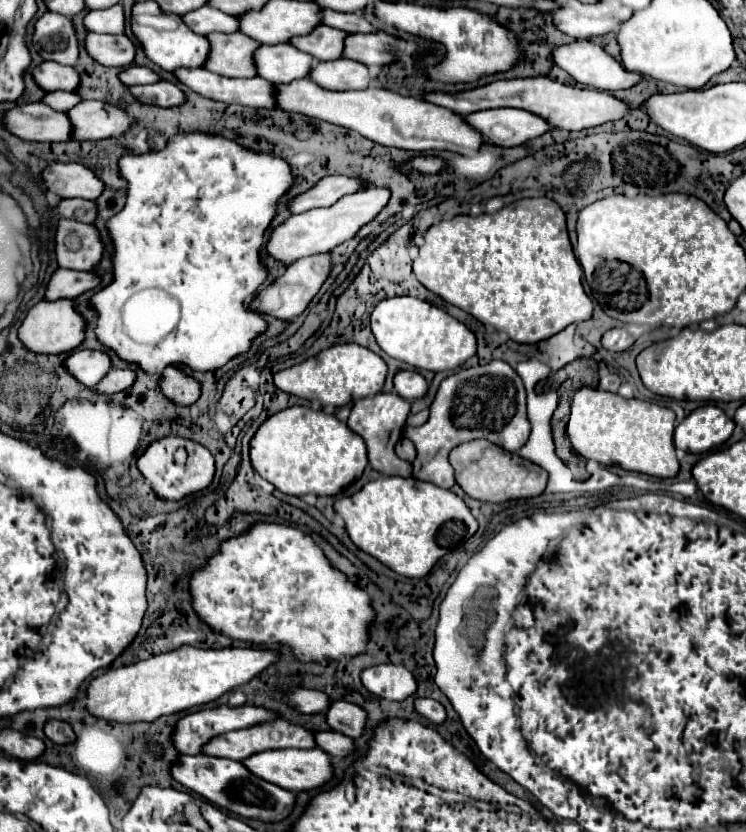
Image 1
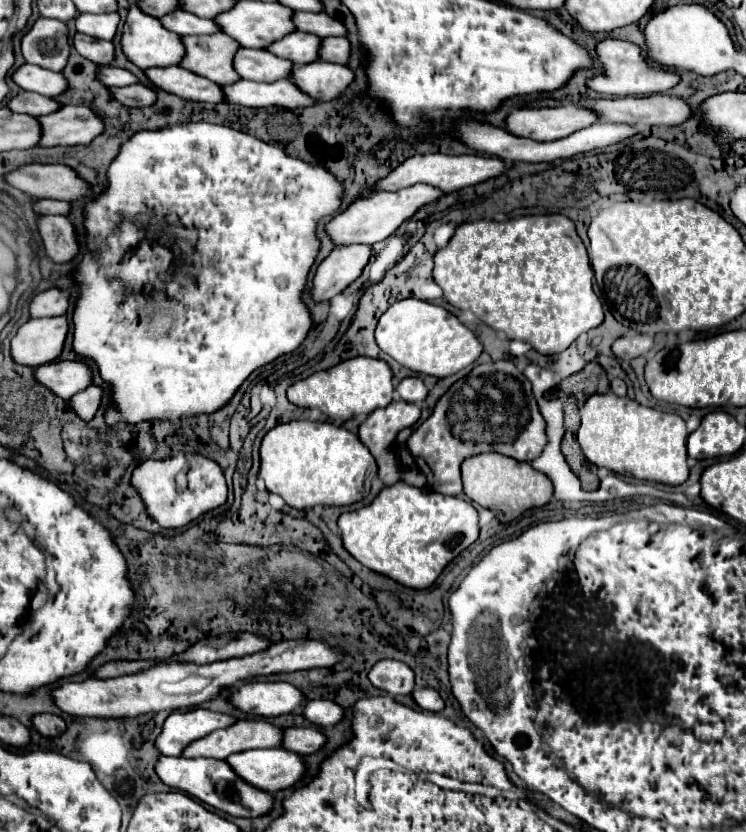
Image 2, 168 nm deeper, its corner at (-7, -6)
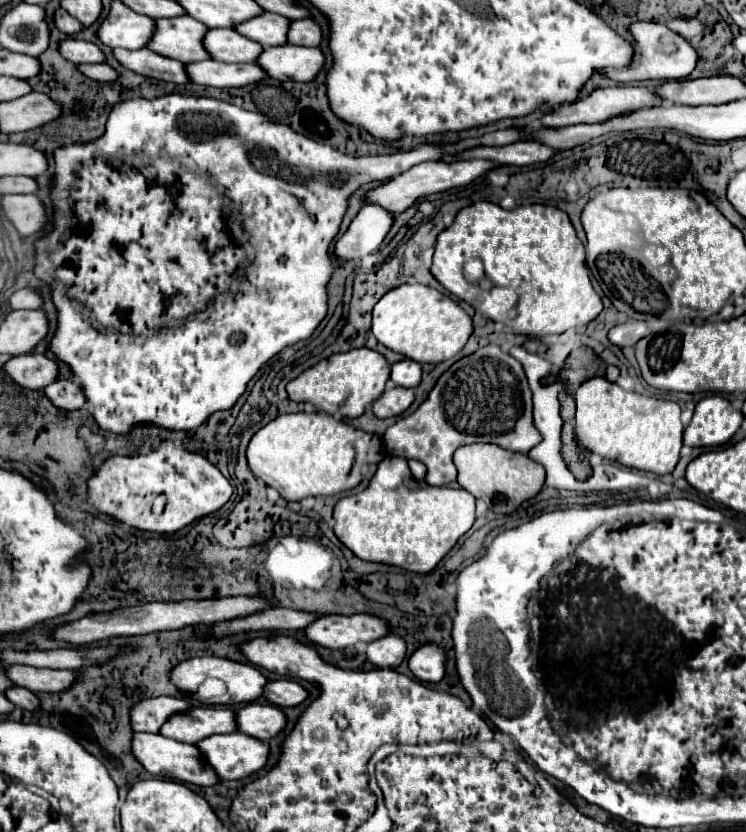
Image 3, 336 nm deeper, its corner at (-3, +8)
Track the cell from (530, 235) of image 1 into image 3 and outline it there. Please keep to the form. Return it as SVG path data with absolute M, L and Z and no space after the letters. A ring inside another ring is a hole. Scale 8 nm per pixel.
M482 200L462 208L452 226L440 232L430 272L450 294L468 302L482 316L514 328L516 334L562 334L568 328L586 326L602 312L602 300L590 284L584 246L568 214L546 204L504 210Z

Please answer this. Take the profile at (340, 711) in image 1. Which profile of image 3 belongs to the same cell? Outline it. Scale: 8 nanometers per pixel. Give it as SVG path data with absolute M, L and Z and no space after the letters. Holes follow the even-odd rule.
M270 680L266 690L264 690L264 698L274 704L274 706L298 706L300 702L304 702L308 698L308 692L292 680Z

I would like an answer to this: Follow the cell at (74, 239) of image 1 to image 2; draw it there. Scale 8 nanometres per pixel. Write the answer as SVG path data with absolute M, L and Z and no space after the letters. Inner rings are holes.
M40 216L38 228L46 256L52 262L68 264L78 256L80 244L76 238L76 228L66 216Z

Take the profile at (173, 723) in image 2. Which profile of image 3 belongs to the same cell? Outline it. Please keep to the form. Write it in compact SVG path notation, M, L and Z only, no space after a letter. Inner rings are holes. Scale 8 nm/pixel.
M172 696L144 698L130 710L130 726L136 732L156 734L172 714L178 714L190 706L192 704L186 698L172 698Z

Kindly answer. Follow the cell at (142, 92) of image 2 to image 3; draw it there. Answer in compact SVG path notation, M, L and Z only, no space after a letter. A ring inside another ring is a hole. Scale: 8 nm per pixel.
M80 64L78 70L84 76L88 76L92 80L98 80L98 82L112 82L112 80L118 78L116 72L108 64Z

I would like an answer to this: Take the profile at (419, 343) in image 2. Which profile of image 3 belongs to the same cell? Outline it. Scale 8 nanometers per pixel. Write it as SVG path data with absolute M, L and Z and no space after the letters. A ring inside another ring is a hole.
M402 284L384 294L374 306L372 334L386 348L418 364L436 364L456 356L464 348L472 334L472 320L450 296L422 284Z

